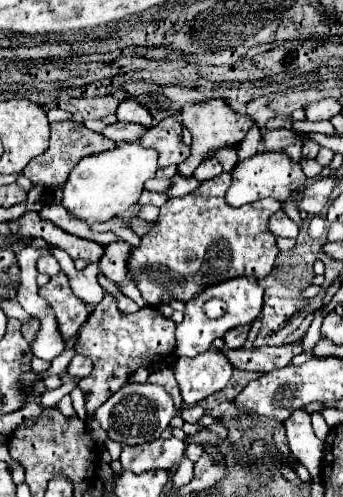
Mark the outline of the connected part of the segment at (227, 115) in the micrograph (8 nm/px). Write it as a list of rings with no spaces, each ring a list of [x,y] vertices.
[[[209,100],[205,104],[185,104],[185,108],[181,110],[181,118],[183,118],[183,126],[191,132],[193,142],[191,142],[189,158],[177,166],[179,176],[193,176],[195,168],[209,156],[209,152],[237,146],[253,126],[253,120],[249,116],[241,116],[233,112],[223,100]]]

